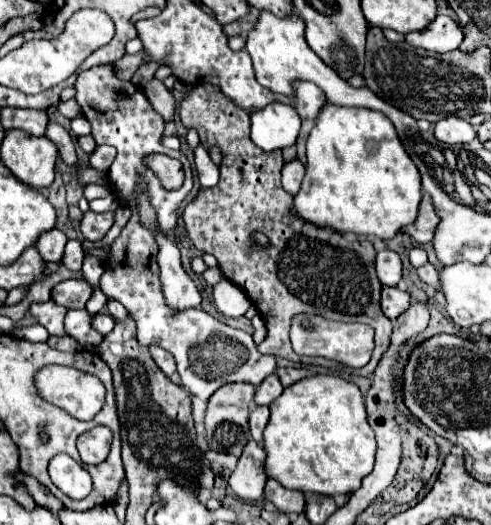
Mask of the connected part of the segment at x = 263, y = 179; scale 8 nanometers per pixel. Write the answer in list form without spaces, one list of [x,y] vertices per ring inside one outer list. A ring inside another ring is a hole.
[[[201,83],[187,89],[179,105],[179,117],[187,129],[197,129],[205,149],[219,147],[223,155],[219,163],[219,183],[213,189],[199,191],[185,207],[185,231],[195,249],[217,257],[225,279],[241,287],[263,317],[267,337],[259,345],[259,351],[295,359],[289,343],[289,325],[295,313],[371,323],[375,329],[375,351],[371,361],[357,369],[357,375],[371,375],[381,355],[387,351],[393,331],[393,323],[383,315],[379,305],[381,283],[375,275],[375,249],[371,241],[363,237],[351,239],[331,227],[317,227],[297,217],[293,211],[293,195],[281,187],[283,157],[265,153],[251,141],[251,117],[245,111],[237,111],[217,87]],[[253,231],[261,231],[269,239],[269,247],[265,251],[245,253],[245,243],[251,243]],[[311,277],[315,289],[309,285]]]

